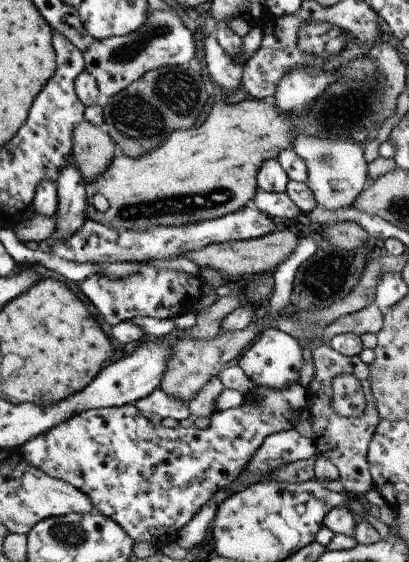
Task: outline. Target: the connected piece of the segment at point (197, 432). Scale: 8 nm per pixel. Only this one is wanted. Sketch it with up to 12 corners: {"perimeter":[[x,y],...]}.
{"perimeter":[[255,385],[205,429],[134,404],[19,451],[136,544],[174,542],[308,405]]}

